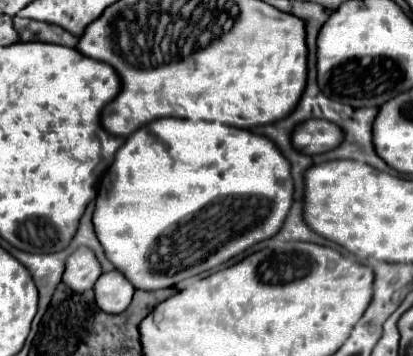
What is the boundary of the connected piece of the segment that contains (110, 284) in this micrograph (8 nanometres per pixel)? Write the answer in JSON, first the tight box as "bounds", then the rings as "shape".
{"bounds":[95,271,135,313],"shape":[[[119,271],[103,273],[95,283],[95,301],[105,313],[121,313],[129,307],[135,287]]]}

